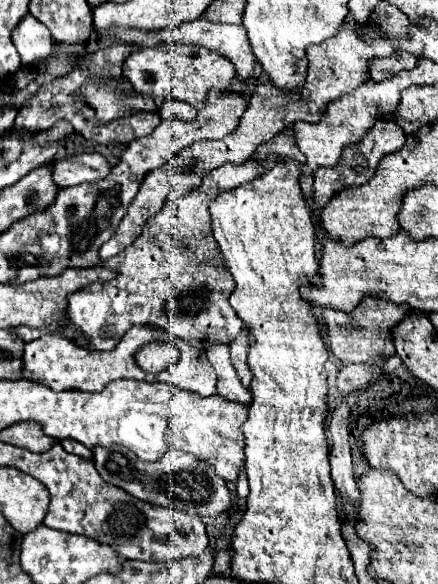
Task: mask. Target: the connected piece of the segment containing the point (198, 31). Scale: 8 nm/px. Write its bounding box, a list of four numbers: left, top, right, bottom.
[178,16,258,80]

